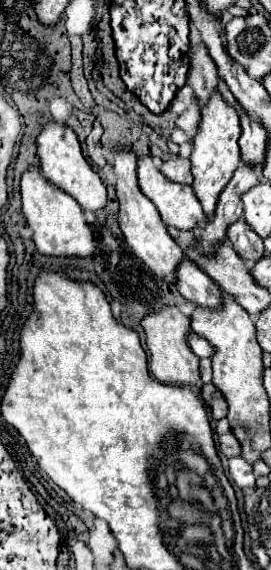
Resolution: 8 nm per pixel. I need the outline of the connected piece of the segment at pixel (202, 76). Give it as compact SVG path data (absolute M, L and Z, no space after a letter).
M196 40L192 44L192 70L190 70L190 76L188 76L188 82L190 86L194 88L194 94L196 98L200 100L200 104L206 104L210 94L216 90L216 84L218 84L218 74L216 74L216 64L212 62L204 42Z

